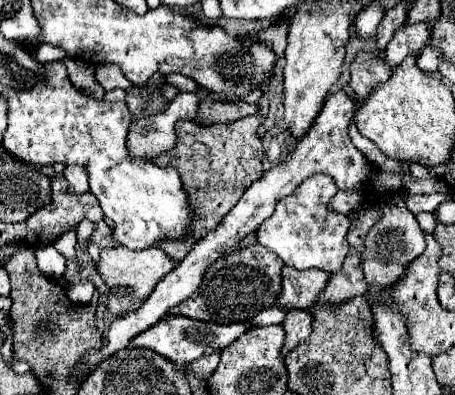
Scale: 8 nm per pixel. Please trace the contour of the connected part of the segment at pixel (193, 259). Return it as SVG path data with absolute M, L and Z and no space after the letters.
M335 93L327 99L323 111L319 113L319 117L315 119L313 127L309 129L309 133L297 143L297 147L283 159L279 161L271 171L265 171L261 179L253 181L251 187L243 193L243 197L237 201L237 205L227 213L227 217L223 217L223 221L217 225L215 231L207 233L207 237L203 237L189 253L187 257L171 271L167 273L155 287L155 291L151 293L151 297L145 299L145 303L141 307L137 307L135 311L127 313L125 317L119 317L111 323L109 327L109 345L103 347L101 351L91 351L83 357L79 369L89 373L93 371L105 357L113 355L115 351L127 347L129 339L139 335L143 329L149 329L151 325L155 325L161 317L167 315L167 311L175 305L179 305L183 299L191 297L191 293L195 293L195 289L199 287L199 281L203 281L203 273L209 269L209 265L213 265L227 249L231 249L233 245L237 245L243 237L247 237L249 233L255 233L257 227L271 217L275 205L279 199L291 195L299 183L303 183L307 177L311 177L313 173L327 173L335 179L335 185L339 189L361 189L365 183L365 177L369 173L369 165L363 157L363 153L359 149L355 149L355 145L351 143L349 135L347 135L347 127L349 121L353 117L355 105L353 101L345 95L345 93Z

